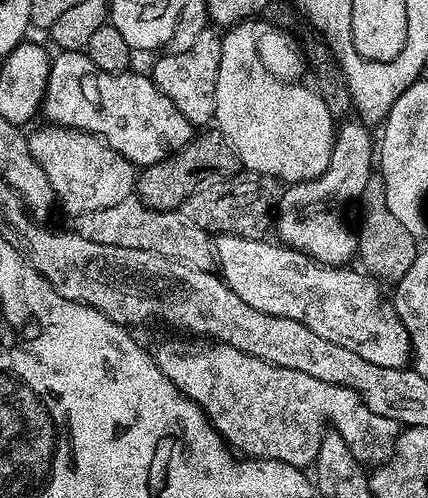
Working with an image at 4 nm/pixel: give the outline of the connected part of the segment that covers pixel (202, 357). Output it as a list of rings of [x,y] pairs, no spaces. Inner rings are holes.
[[[208,345],[212,346],[205,350],[160,346],[154,350],[154,357],[180,393],[200,405],[233,451],[308,468],[315,463],[326,427],[331,424],[360,464],[384,464],[391,459],[401,423],[371,410],[358,392],[314,380],[314,376],[294,368],[275,366],[233,346]]]

